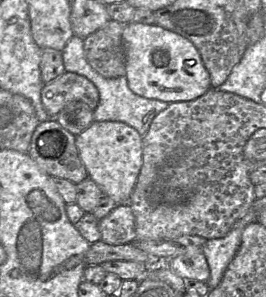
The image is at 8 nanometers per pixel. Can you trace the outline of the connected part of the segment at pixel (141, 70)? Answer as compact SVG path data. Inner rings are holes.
M129 22L122 32L127 83L133 93L167 103L195 100L211 88L197 48L185 37L156 24Z

